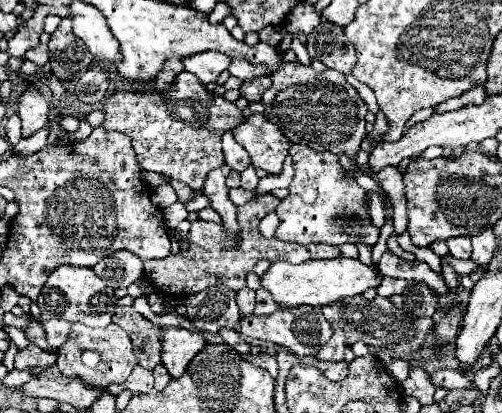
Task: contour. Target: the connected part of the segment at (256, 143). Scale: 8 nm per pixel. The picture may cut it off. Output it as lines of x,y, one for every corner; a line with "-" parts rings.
252,113
232,135
248,151
256,169
264,169
268,175
282,171
292,143
264,113

